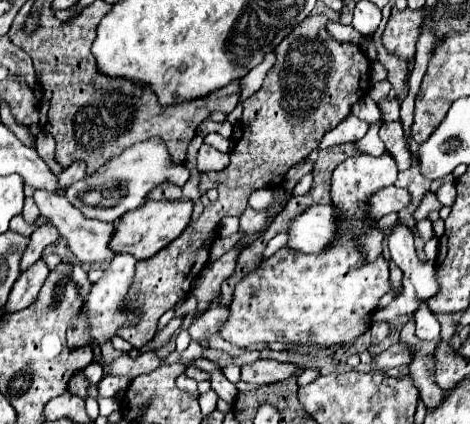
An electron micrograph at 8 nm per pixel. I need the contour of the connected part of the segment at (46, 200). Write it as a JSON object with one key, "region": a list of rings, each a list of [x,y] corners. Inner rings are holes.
{"region":[[[34,190],[34,202],[40,208],[40,214],[46,216],[62,234],[62,238],[68,242],[68,248],[80,262],[104,262],[112,260],[114,252],[110,250],[110,238],[114,232],[114,224],[86,218],[82,212],[78,212],[66,198],[60,198],[48,190]]]}

